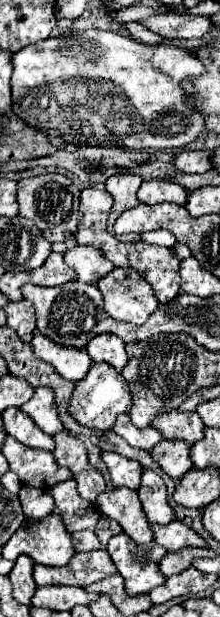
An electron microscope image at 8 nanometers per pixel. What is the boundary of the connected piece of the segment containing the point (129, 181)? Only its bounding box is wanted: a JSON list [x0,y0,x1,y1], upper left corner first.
[105,175,143,242]

